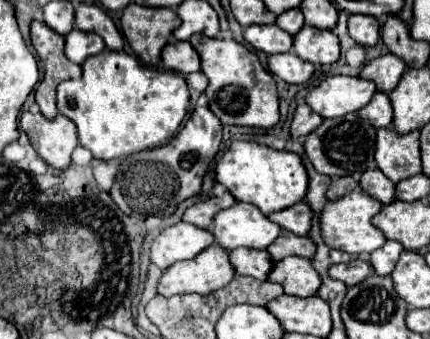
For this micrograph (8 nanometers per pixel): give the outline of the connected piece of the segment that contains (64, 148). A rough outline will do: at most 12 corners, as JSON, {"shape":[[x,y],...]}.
{"shape":[[26,111],[20,123],[50,167],[66,169],[78,145],[76,125]]}

